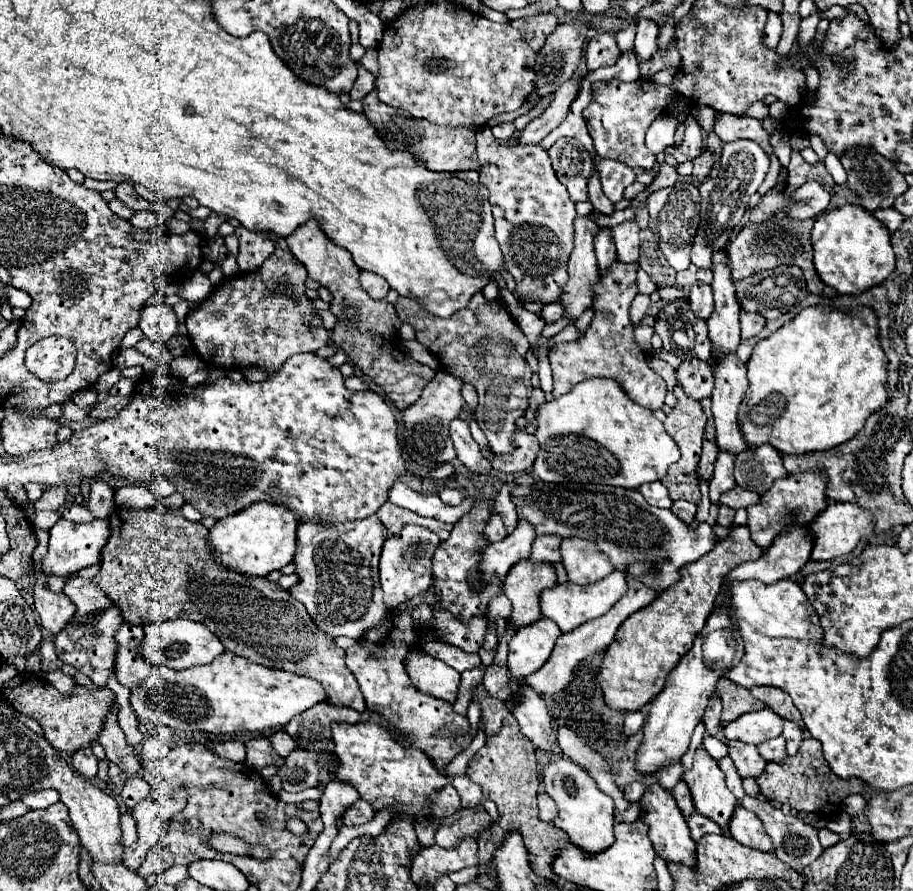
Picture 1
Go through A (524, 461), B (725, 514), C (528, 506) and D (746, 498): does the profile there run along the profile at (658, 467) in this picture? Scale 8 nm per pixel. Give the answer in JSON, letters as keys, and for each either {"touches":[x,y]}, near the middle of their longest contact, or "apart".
{"A":{"touches":[537,452]},"B":"apart","C":{"touches":[585,483]},"D":"apart"}

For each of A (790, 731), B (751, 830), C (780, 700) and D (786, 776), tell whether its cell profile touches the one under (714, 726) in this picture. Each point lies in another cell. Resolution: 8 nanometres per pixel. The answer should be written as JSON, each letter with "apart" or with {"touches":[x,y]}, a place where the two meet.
{"A":"apart","B":"apart","C":"apart","D":"apart"}

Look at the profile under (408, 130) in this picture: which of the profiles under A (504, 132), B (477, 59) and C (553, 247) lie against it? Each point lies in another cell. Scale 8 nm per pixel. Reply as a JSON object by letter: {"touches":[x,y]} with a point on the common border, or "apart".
{"A":"apart","B":{"touches":[418,117]},"C":{"touches":[476,150]}}

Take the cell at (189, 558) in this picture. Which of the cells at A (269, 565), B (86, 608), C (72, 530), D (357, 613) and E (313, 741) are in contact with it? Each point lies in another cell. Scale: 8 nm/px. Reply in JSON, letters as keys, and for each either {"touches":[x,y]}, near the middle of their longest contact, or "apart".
{"A":{"touches":[224,565]},"B":{"touches":[102,590]},"C":{"touches":[106,541]},"D":{"touches":[310,615]},"E":{"touches":[344,705]}}

